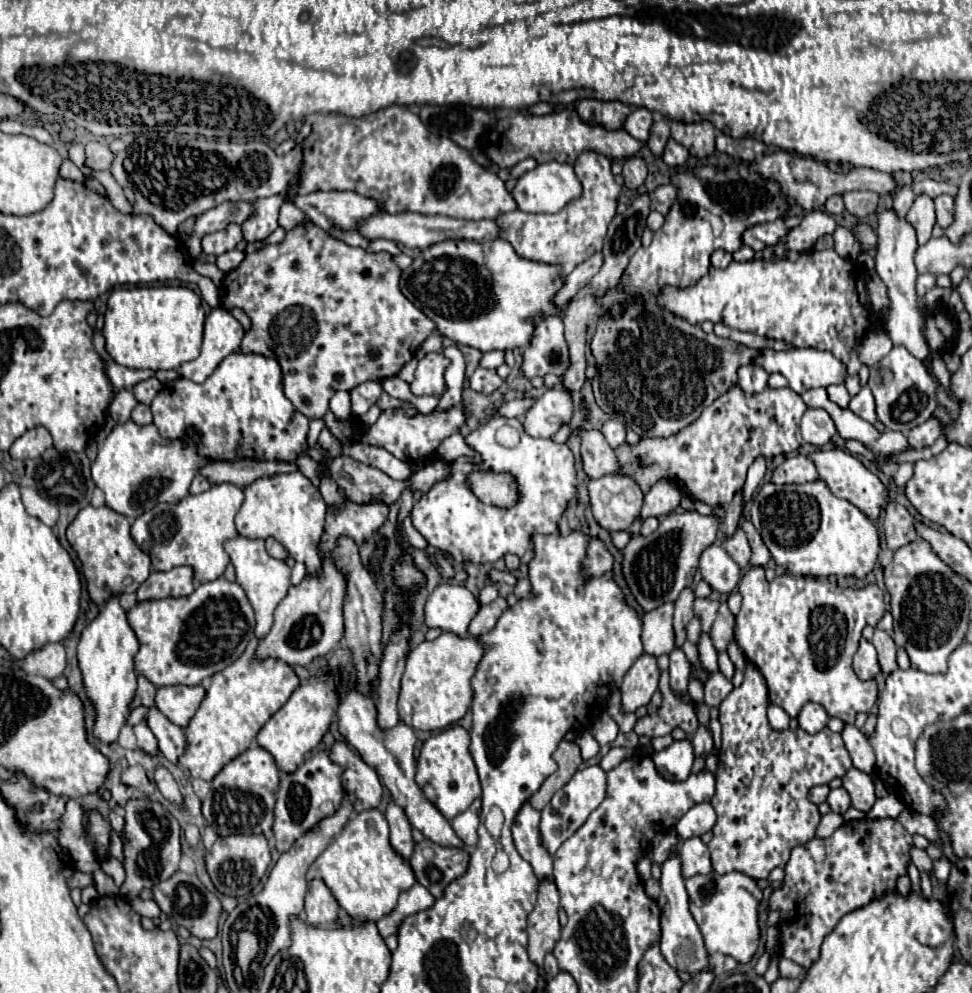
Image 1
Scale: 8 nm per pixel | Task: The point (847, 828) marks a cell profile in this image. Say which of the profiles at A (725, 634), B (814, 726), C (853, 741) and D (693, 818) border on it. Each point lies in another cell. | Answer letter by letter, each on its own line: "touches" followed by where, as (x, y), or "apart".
A: apart
B: apart
C: apart
D: apart

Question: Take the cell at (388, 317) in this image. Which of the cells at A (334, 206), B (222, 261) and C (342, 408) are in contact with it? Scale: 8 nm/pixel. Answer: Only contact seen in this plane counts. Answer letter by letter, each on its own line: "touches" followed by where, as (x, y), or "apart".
A: touches (318, 226)
B: touches (238, 265)
C: touches (333, 394)

